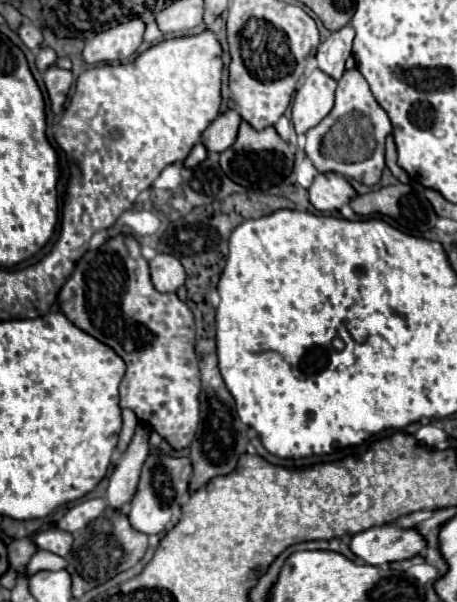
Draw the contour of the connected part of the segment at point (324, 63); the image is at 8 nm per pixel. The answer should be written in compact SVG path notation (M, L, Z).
M346 25L342 29L334 31L318 47L318 53L316 53L318 67L336 81L344 73L344 63L350 57L350 51L352 51L352 41L354 41L354 29L352 29L352 25Z

